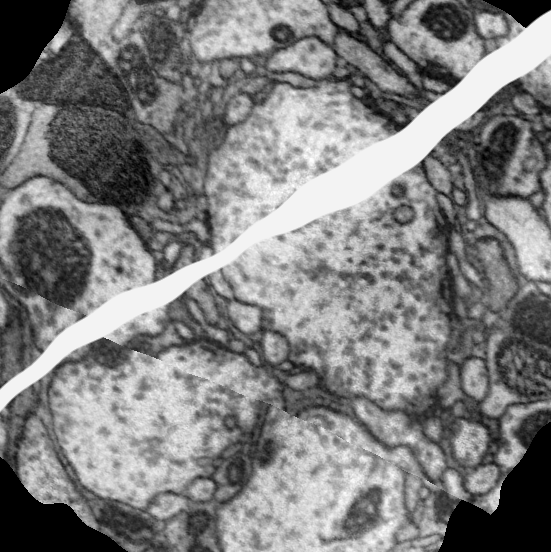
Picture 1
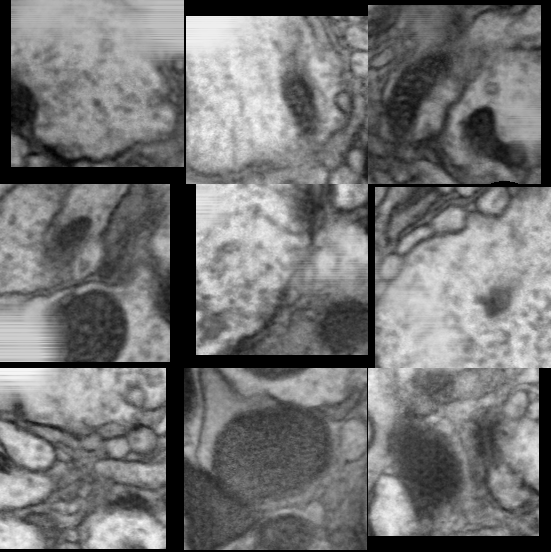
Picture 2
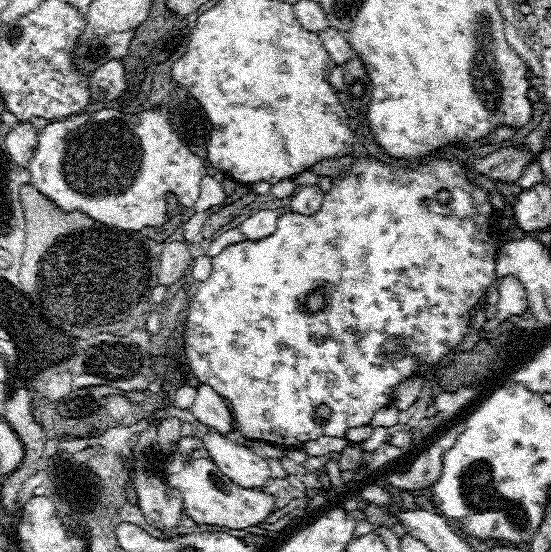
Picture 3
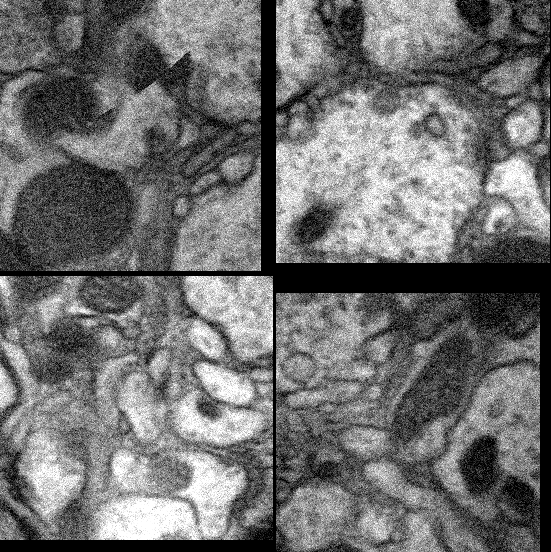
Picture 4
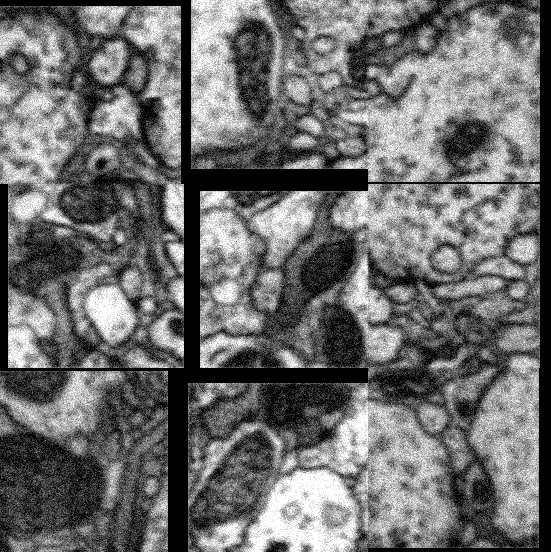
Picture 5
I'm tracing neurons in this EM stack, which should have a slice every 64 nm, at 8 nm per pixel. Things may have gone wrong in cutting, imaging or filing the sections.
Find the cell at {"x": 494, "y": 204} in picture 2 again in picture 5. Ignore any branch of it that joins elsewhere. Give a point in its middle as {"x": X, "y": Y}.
{"x": 426, "y": 37}

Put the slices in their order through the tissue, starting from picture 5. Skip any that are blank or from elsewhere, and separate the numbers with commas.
5, 4, 3, 2, 1

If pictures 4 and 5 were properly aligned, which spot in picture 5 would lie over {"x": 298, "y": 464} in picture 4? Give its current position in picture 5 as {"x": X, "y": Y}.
{"x": 441, "y": 357}

